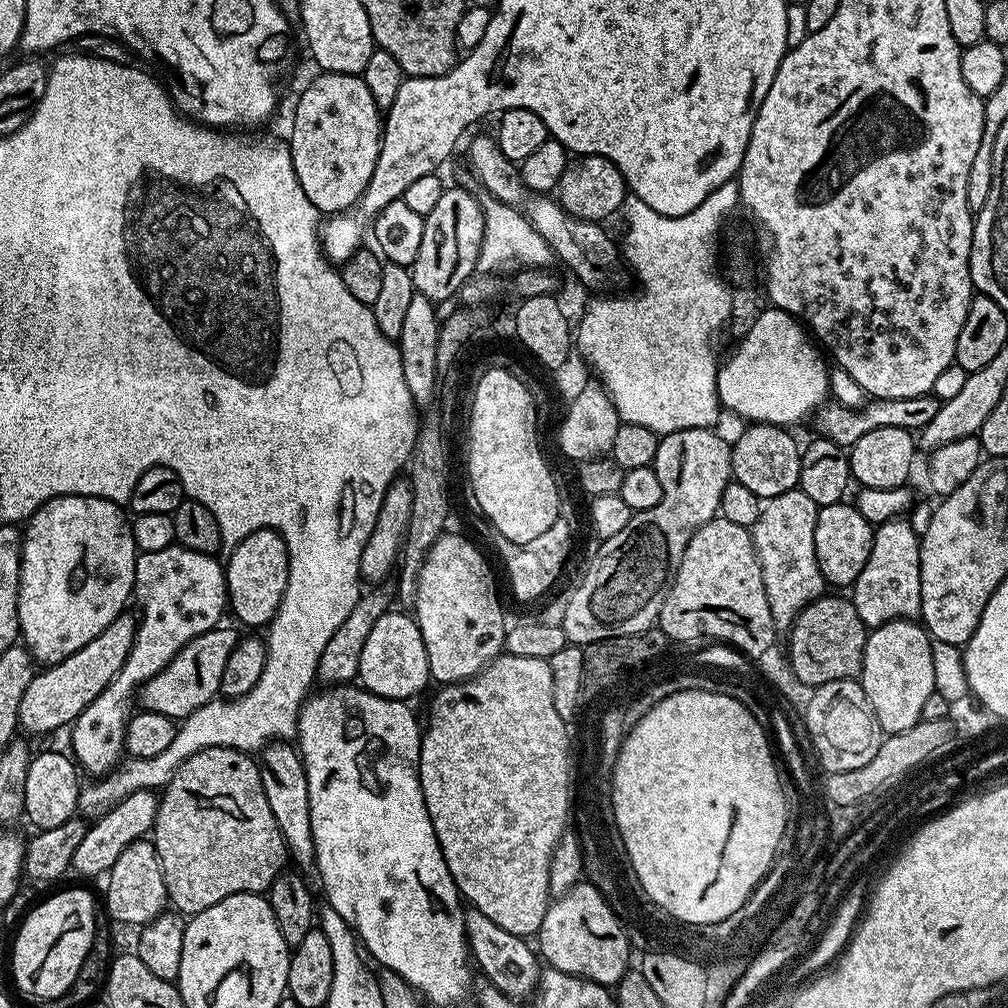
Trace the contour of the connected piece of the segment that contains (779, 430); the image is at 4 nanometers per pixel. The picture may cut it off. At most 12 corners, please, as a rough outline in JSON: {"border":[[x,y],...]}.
{"border":[[749,423],[732,475],[762,498],[800,483],[789,429]]}

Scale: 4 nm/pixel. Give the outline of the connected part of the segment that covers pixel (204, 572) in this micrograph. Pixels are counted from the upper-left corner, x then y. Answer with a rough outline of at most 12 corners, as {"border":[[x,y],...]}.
{"border":[[179,546],[137,555],[134,642],[70,725],[92,778],[121,763],[132,700],[223,621],[225,565]]}

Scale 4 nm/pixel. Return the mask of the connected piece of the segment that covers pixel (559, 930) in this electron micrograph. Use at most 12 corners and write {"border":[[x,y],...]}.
{"border":[[581,882],[549,903],[547,967],[616,986],[630,968],[620,917]]}

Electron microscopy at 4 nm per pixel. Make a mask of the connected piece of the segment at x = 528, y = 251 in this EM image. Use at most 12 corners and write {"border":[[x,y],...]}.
{"border":[[487,194],[476,272],[547,269],[552,247]]}

